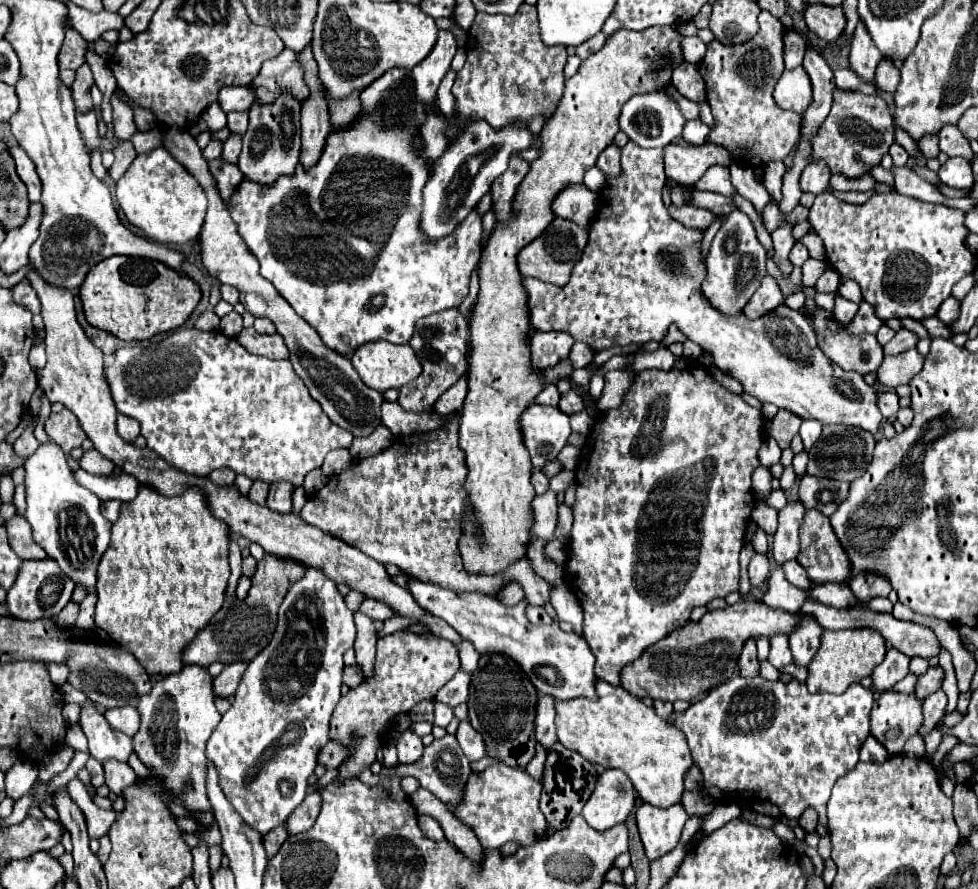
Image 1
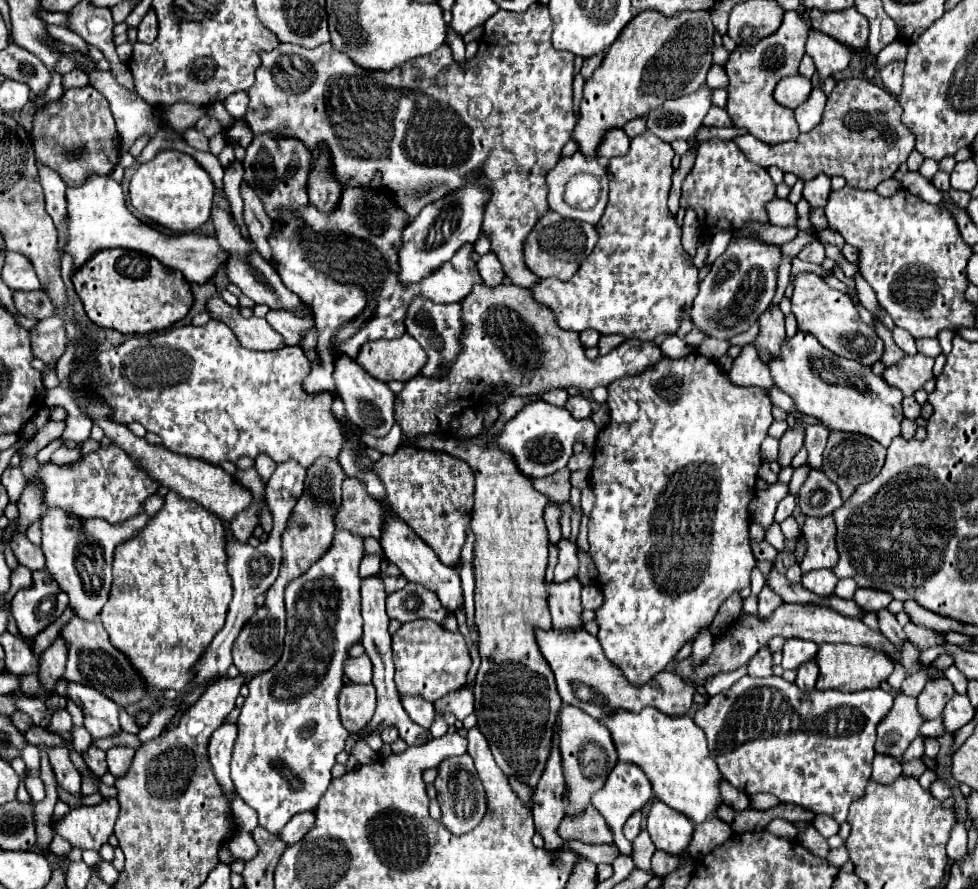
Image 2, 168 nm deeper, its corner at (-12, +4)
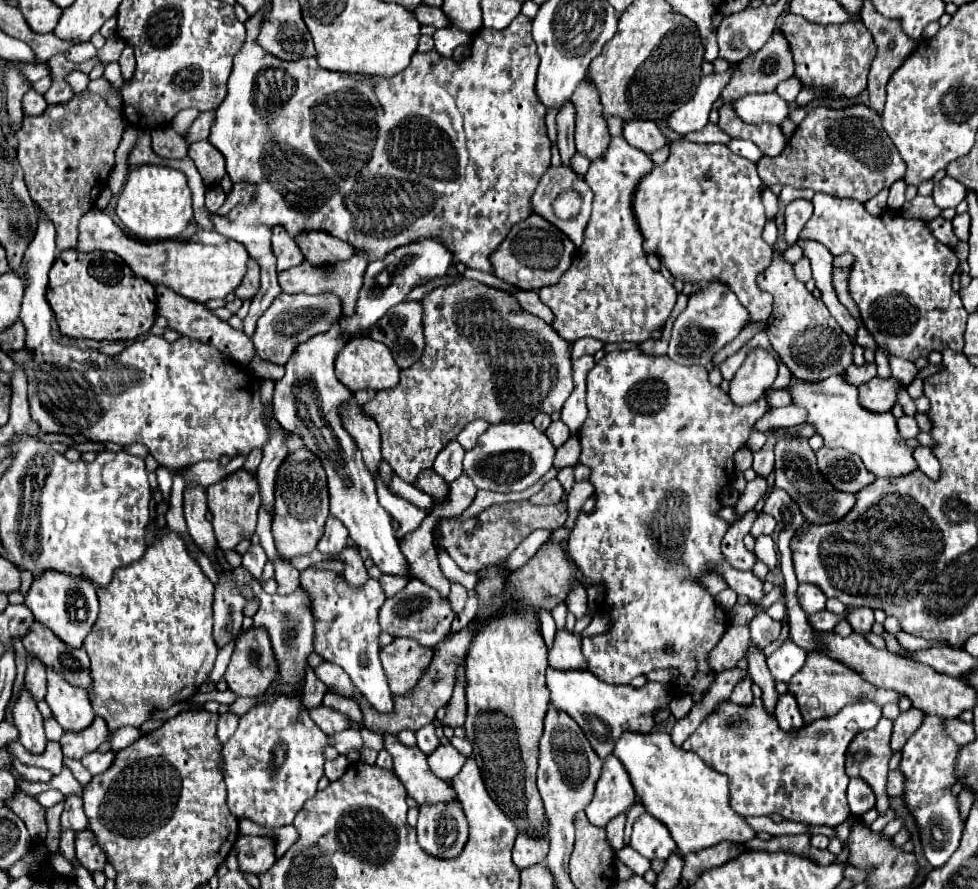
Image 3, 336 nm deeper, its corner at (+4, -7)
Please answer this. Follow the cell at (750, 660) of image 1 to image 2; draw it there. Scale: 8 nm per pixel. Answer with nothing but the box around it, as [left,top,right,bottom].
[748,648,772,678]

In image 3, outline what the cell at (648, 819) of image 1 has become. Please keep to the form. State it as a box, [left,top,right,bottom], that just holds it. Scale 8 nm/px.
[630,813,676,859]

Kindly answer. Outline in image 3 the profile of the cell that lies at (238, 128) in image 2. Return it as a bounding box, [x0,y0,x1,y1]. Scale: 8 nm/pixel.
[188,141,226,187]

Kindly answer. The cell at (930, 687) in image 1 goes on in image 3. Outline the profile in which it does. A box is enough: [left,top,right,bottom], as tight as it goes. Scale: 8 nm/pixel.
[892,707,924,751]

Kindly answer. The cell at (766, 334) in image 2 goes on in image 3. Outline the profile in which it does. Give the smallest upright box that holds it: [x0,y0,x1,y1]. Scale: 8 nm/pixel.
[730,349,778,405]

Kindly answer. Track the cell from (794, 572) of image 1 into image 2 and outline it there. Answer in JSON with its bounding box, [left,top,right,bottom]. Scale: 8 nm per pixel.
[802,570,838,598]

